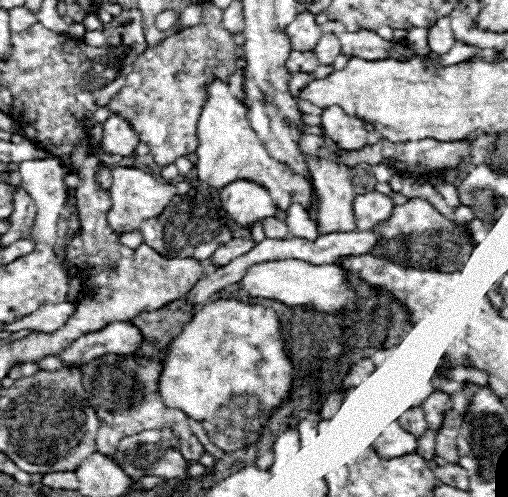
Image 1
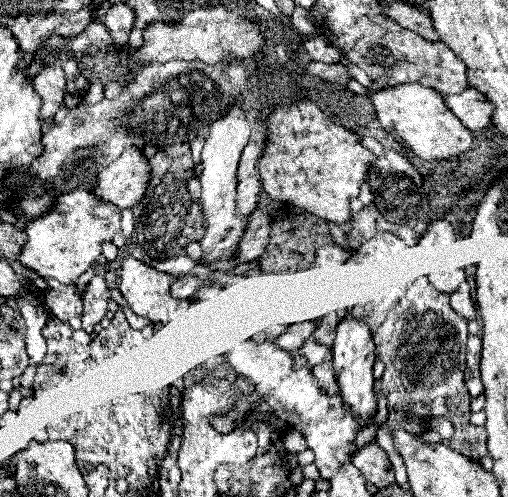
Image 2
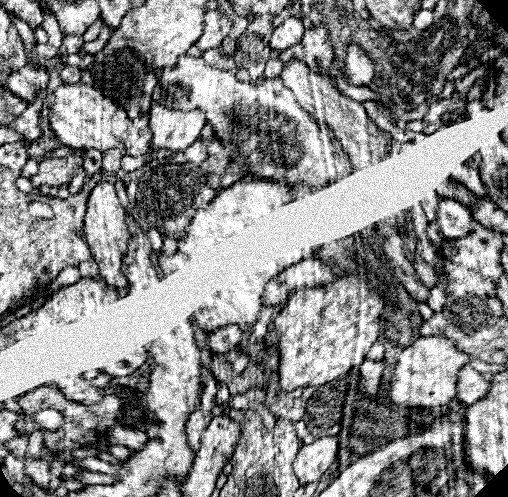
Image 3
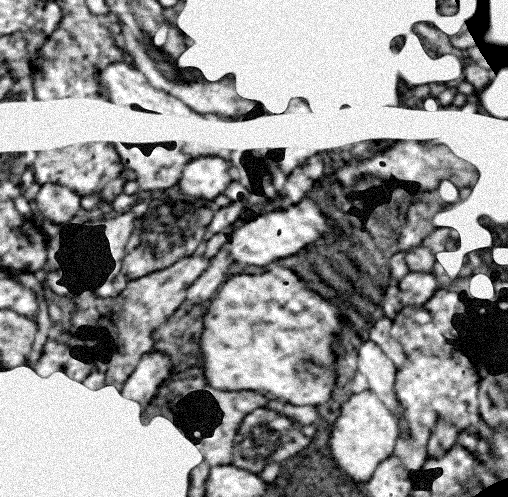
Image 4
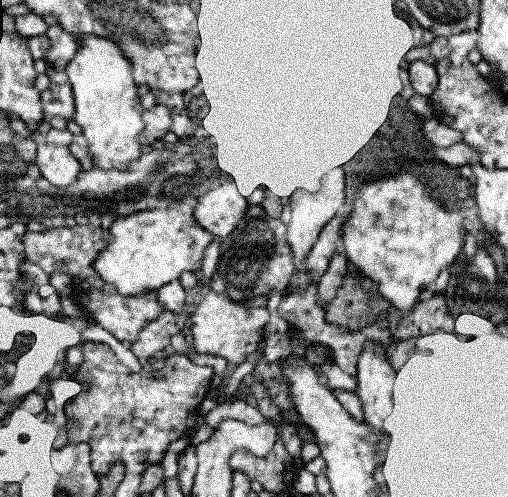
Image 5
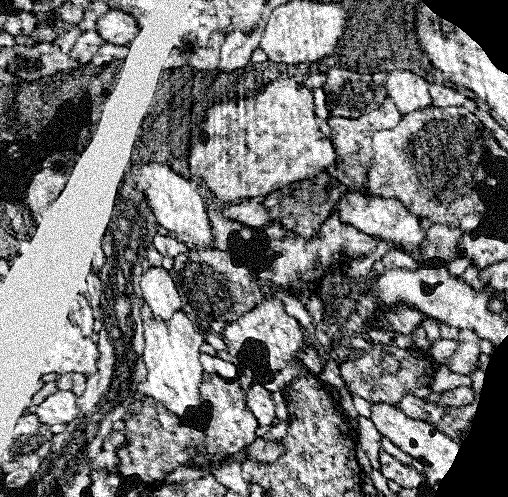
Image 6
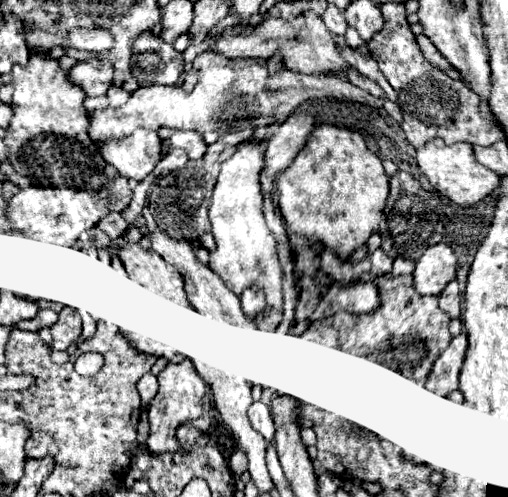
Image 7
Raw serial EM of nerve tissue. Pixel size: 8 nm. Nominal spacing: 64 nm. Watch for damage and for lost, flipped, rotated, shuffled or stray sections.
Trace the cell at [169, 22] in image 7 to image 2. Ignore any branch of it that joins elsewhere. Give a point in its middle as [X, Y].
[121, 18]

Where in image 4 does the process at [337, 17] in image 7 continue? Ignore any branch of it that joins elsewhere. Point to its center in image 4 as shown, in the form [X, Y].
[397, 265]

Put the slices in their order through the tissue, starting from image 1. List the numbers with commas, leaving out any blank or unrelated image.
1, 4, 6, 5, 2, 3, 7

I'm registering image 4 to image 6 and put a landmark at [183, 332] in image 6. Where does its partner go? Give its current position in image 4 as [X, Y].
[161, 170]

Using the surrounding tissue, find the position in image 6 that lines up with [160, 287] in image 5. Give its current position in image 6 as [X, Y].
[206, 377]

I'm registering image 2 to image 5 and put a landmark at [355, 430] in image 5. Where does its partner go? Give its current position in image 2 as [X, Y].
[336, 405]

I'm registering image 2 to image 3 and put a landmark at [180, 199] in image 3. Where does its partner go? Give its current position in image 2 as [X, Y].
[178, 205]

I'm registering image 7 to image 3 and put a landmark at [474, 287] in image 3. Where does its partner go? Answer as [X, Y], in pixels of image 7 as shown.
[415, 74]

